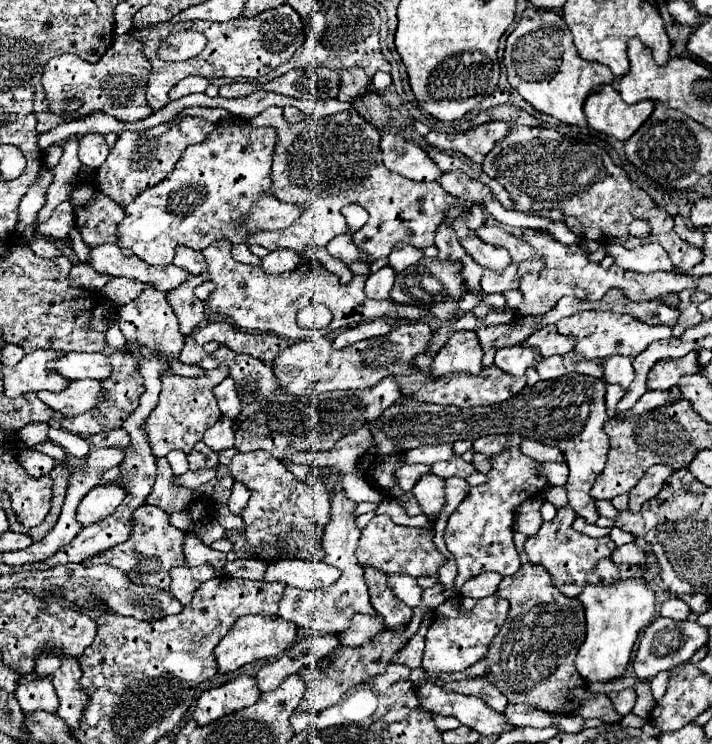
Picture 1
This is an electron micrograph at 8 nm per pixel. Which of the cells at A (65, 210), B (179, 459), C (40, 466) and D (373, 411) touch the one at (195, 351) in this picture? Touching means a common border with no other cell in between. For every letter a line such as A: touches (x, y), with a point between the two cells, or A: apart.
A: apart
B: apart
C: apart
D: touches (209, 353)

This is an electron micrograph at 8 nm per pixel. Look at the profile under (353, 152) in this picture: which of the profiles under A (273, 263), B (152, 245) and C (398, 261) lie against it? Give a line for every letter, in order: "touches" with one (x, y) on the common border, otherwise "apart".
A: touches (290, 249)
B: touches (270, 185)
C: touches (404, 243)

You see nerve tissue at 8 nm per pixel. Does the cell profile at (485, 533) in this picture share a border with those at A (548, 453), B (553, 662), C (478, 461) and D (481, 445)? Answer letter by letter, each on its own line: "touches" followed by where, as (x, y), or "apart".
A: touches (525, 453)
B: touches (519, 556)
C: touches (491, 467)
D: touches (503, 449)

